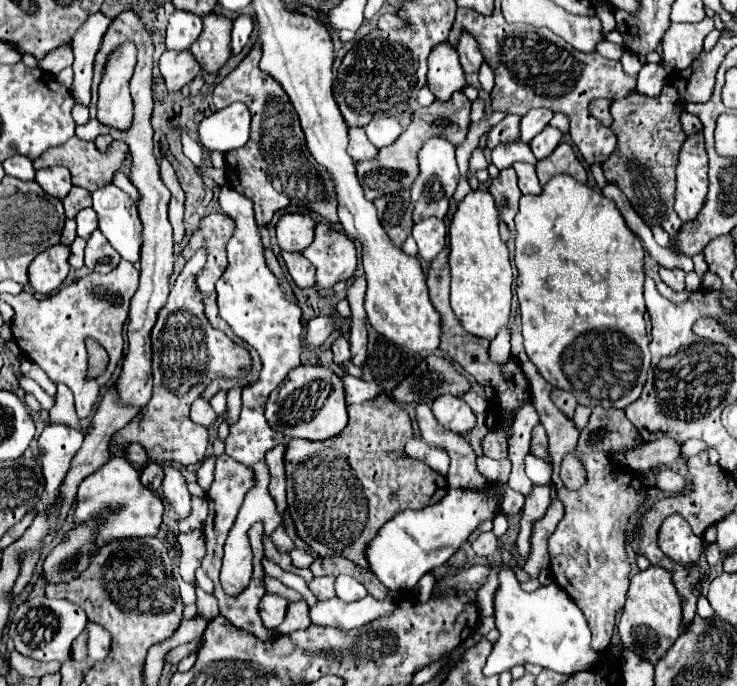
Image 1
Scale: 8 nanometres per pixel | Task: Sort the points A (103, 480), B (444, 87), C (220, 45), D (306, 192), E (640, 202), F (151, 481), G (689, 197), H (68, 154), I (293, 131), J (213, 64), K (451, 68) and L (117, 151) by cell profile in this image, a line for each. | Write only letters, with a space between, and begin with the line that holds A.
A
B K
C J
D I
E
F
G
H L

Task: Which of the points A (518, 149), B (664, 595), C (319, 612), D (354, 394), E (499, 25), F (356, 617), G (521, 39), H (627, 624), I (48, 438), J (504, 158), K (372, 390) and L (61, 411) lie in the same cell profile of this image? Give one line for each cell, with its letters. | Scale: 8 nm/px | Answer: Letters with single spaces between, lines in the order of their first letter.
A J
B H
C F
D K
E G
I
L

